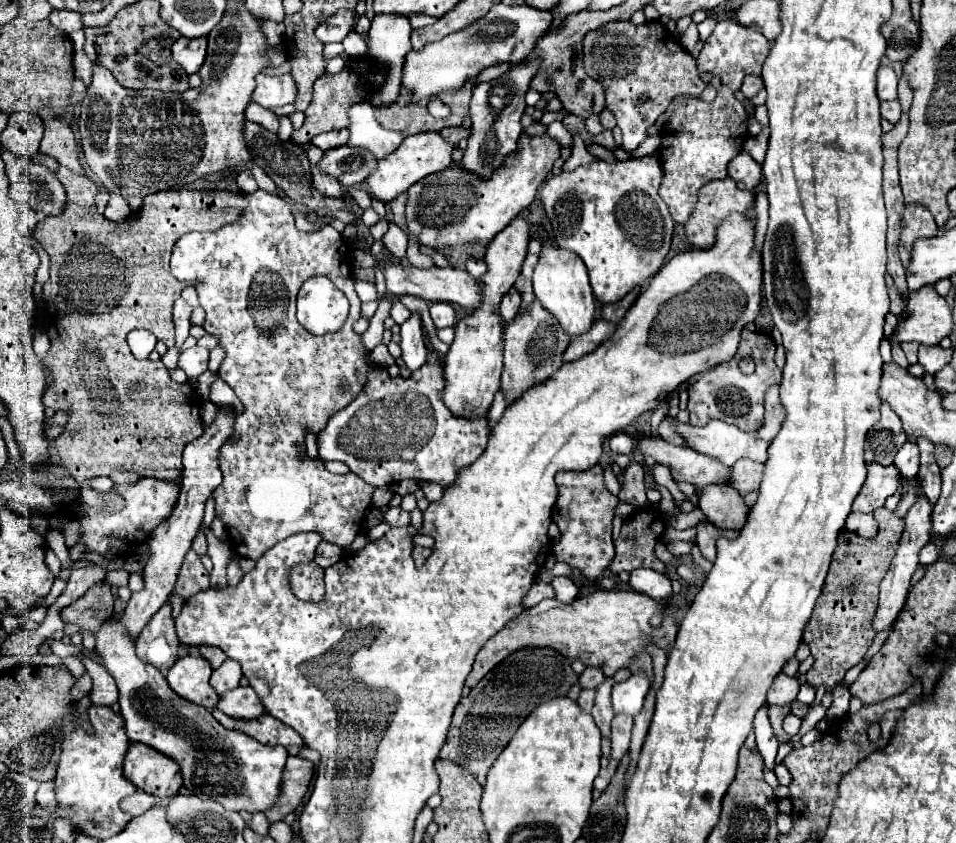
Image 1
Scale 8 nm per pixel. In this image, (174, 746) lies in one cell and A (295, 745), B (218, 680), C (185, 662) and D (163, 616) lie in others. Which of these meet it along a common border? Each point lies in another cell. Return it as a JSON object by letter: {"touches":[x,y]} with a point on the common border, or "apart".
{"A":{"touches":[248,734]},"B":"apart","C":{"touches":[182,696]},"D":{"touches":[146,662]}}

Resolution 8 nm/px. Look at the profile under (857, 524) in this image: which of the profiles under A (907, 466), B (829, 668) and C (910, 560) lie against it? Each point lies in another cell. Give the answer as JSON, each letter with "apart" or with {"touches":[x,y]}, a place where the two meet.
{"A":"apart","B":{"touches":[863,536]},"C":"apart"}

